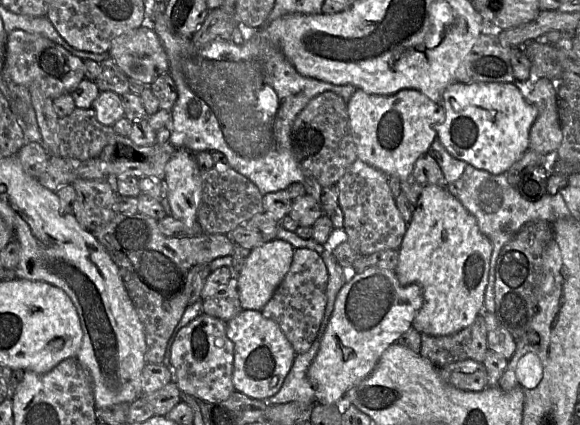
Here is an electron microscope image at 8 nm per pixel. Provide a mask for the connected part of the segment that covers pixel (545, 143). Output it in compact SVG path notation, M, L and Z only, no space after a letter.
M540 78L525 87L523 95L538 109L538 117L530 128L529 149L544 155L557 152L562 142L557 84Z

